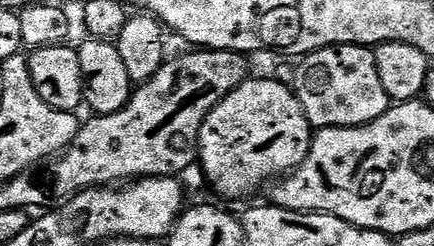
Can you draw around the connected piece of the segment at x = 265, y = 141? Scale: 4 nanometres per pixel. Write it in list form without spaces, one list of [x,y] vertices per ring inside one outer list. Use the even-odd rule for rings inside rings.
[[[248,77],[229,96],[225,96],[209,112],[205,124],[199,133],[198,161],[203,162],[203,170],[209,181],[215,185],[215,190],[223,198],[247,198],[259,185],[263,178],[274,179],[275,170],[290,172],[306,158],[311,150],[313,127],[296,98],[294,89],[283,82],[274,82],[271,78]]]

